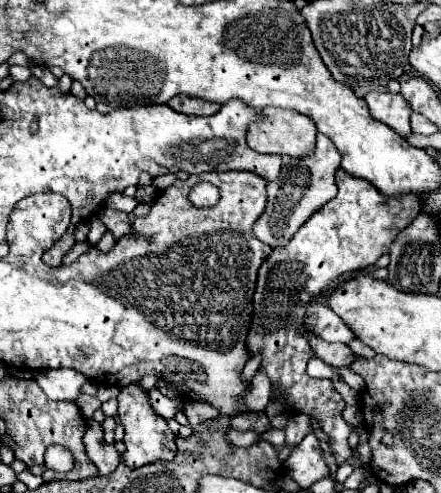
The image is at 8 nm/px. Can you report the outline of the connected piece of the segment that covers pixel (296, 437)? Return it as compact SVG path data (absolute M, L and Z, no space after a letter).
M295 413L287 427L285 427L285 435L287 435L287 445L289 447L295 447L305 435L309 435L313 431L313 421L309 415L303 415L303 413Z

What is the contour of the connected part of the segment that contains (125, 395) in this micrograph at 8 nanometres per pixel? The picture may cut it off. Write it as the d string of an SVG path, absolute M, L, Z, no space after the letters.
M139 381L121 387L117 401L119 401L119 421L125 427L125 437L123 437L123 443L127 447L127 451L123 453L125 465L129 465L131 469L137 469L155 461L173 461L173 457L177 455L175 433L169 429L167 421L153 411L149 403L149 395L139 385Z

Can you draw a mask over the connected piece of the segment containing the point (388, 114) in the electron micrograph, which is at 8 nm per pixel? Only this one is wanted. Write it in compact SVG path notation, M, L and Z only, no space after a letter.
M367 93L363 97L369 105L371 115L391 127L395 133L401 137L407 137L411 133L409 127L409 117L411 117L411 105L405 101L403 95L399 93Z

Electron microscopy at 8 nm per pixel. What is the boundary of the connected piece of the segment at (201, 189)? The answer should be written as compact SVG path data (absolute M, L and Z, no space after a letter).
M197 183L189 193L189 201L199 205L199 207L215 205L217 197L219 197L219 193L217 193L215 185L209 185L209 183Z

